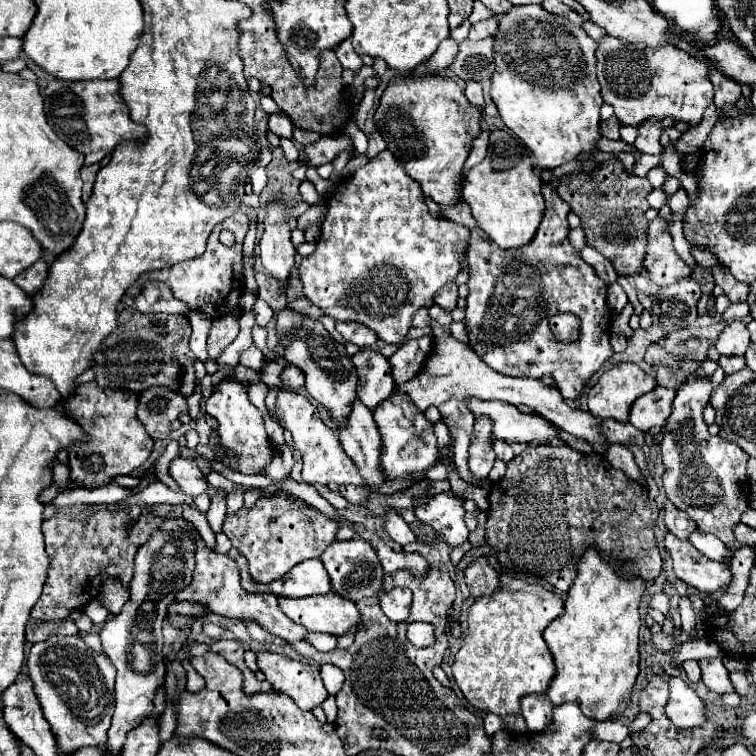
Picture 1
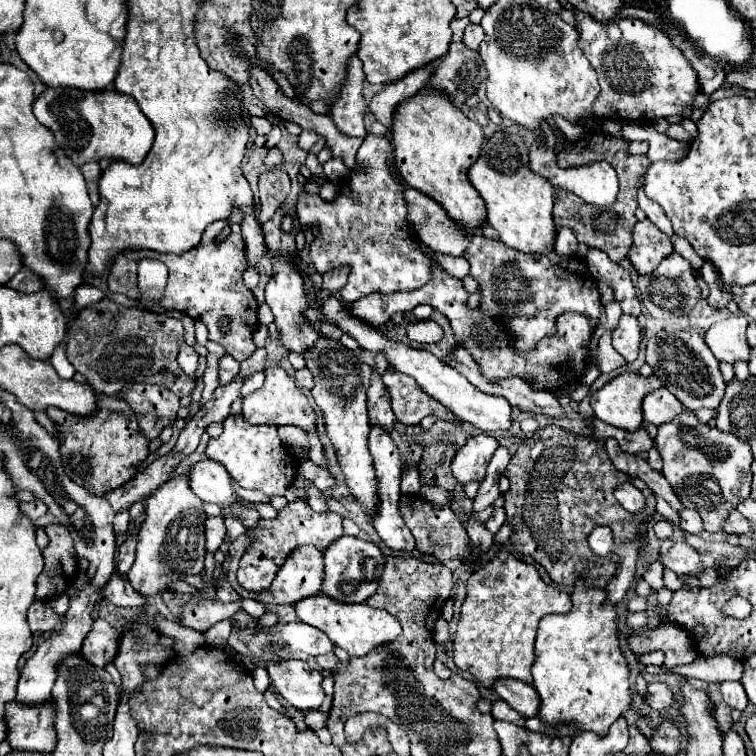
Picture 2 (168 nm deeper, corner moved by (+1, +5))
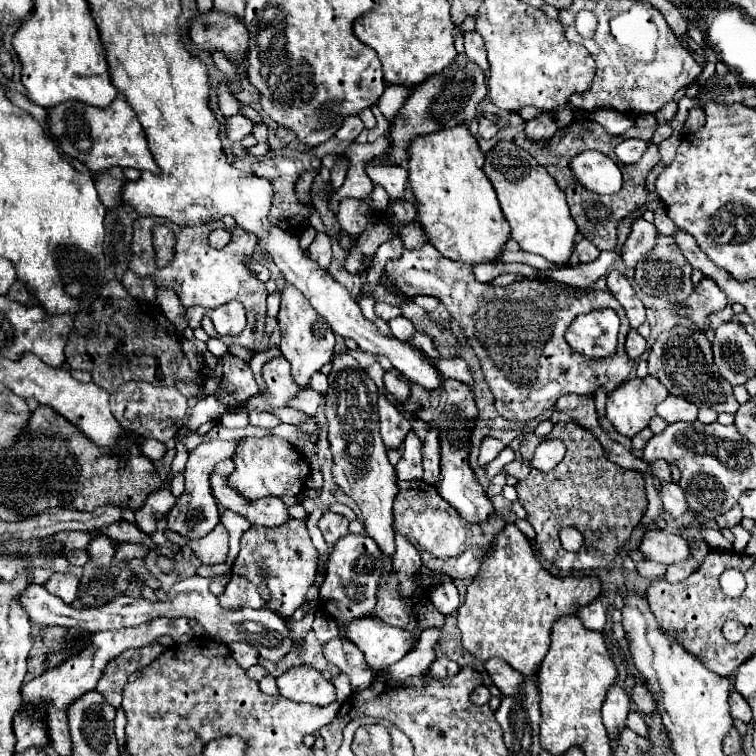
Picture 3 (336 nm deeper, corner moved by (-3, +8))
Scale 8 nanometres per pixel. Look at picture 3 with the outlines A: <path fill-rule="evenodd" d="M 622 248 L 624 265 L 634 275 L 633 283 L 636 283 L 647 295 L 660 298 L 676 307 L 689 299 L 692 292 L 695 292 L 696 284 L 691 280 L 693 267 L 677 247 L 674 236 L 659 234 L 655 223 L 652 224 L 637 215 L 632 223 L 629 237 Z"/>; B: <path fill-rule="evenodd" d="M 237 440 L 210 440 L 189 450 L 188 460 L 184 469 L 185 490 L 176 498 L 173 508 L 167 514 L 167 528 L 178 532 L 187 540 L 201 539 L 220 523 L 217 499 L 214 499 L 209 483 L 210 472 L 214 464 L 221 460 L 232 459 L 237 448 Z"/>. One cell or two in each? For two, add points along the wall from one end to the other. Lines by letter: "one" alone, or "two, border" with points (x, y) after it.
A: two, border (659, 234), (652, 249), (636, 264), (632, 271)
B: one

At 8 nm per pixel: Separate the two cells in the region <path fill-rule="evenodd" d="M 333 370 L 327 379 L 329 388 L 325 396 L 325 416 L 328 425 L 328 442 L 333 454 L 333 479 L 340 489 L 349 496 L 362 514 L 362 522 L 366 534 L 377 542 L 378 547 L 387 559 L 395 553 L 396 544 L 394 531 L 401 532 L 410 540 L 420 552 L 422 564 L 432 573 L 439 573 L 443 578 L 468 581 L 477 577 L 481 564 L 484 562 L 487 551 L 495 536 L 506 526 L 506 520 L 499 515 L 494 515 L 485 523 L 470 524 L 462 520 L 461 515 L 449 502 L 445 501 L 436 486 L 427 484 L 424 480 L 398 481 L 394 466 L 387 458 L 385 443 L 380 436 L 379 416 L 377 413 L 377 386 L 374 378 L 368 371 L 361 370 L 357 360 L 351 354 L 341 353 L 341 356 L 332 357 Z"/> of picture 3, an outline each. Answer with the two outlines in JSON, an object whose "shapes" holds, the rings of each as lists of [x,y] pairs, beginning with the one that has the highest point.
{"shapes":[[[[341,353],[341,356],[334,355],[332,359],[333,370],[327,375],[329,388],[324,394],[324,404],[329,428],[328,442],[334,460],[333,479],[357,503],[366,534],[377,542],[383,555],[391,559],[396,549],[392,507],[398,492],[398,478],[380,436],[378,387],[372,375],[361,370],[351,354]]],[[[422,479],[398,481],[397,486],[398,492],[392,507],[394,513],[394,531],[401,532],[401,534],[406,536],[407,540],[410,540],[414,544],[414,547],[420,552],[422,564],[429,568],[432,573],[439,573],[443,578],[450,580],[468,581],[476,578],[495,536],[506,526],[506,520],[499,515],[494,515],[485,521],[485,523],[465,523],[459,512],[453,506],[449,505],[449,502],[439,496],[436,486],[427,484]]]]}

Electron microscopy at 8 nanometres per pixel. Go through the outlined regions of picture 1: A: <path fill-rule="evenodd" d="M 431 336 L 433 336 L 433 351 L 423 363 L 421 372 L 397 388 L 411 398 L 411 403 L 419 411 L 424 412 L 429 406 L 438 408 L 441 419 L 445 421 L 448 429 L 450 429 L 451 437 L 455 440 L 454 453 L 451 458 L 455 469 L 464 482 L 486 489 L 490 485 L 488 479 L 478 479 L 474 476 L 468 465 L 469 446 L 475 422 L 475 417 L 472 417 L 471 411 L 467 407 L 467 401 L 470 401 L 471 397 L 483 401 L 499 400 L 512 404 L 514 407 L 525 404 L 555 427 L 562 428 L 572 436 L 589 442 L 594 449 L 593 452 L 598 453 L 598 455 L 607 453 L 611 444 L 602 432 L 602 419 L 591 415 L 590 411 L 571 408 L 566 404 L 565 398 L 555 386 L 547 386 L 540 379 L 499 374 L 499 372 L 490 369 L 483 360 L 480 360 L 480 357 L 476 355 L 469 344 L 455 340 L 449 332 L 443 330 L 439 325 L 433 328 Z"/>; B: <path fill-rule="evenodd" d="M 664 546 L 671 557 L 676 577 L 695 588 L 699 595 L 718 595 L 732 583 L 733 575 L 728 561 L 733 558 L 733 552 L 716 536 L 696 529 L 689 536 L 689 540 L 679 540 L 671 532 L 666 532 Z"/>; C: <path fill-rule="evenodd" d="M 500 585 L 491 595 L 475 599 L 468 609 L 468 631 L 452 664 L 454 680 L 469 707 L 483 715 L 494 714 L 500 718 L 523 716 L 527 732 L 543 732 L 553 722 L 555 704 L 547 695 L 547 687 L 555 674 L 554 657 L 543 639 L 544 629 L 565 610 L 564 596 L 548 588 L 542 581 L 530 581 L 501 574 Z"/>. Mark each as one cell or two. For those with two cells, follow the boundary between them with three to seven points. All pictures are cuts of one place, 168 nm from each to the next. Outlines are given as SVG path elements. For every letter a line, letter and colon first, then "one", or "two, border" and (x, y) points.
A: one
B: two, border (688, 541), (703, 555), (706, 555), (713, 561), (727, 562)
C: two, border (546, 693), (533, 692), (524, 695), (520, 701), (521, 714)

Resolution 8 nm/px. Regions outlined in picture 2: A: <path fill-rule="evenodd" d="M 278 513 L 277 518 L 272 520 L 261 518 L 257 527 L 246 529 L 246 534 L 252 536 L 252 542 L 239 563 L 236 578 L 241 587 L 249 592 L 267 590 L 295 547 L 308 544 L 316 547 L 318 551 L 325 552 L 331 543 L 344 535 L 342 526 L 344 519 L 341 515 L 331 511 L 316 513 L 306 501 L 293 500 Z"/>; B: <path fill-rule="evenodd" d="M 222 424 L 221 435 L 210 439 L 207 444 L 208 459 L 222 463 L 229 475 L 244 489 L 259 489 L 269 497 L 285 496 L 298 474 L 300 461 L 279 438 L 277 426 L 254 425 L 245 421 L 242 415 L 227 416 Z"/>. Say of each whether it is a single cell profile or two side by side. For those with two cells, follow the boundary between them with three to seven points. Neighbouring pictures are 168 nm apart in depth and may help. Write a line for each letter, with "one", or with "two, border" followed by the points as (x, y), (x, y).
A: one
B: one

